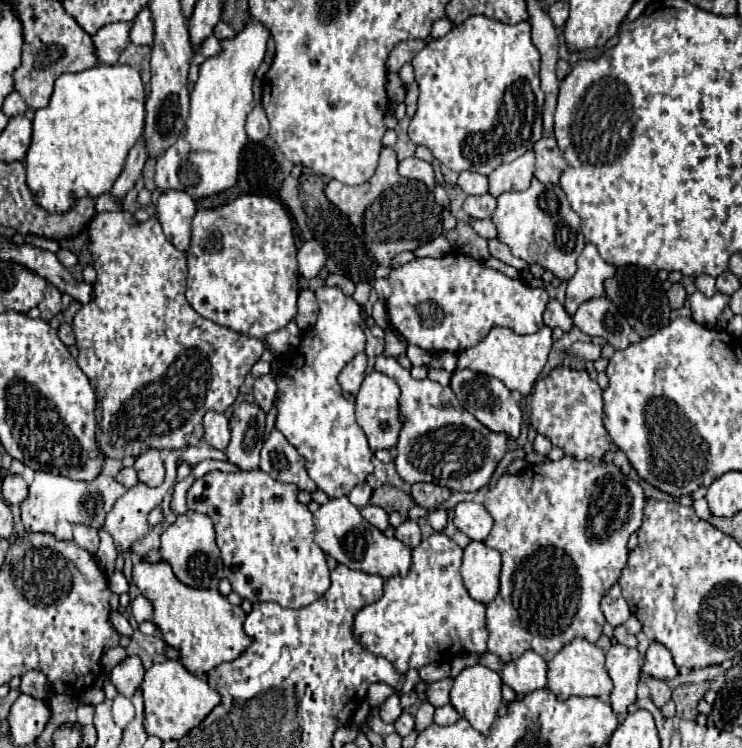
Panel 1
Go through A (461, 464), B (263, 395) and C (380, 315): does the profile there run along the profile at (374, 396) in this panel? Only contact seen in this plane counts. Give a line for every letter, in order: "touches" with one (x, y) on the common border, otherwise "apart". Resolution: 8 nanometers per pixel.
A: touches (398, 401)
B: apart
C: apart

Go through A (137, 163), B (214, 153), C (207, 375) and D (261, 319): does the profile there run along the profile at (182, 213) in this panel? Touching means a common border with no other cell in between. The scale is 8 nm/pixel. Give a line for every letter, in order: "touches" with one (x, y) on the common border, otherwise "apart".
A: apart
B: touches (180, 190)
C: touches (166, 236)
D: touches (190, 232)

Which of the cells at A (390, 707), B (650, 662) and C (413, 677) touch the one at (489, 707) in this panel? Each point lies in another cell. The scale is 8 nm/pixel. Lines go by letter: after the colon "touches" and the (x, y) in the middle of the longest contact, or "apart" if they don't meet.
A: apart
B: apart
C: apart

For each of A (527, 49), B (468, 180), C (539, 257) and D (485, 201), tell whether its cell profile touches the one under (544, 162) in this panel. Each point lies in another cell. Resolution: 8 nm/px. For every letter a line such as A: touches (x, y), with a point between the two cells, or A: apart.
A: touches (537, 141)
B: apart
C: touches (544, 182)
D: apart

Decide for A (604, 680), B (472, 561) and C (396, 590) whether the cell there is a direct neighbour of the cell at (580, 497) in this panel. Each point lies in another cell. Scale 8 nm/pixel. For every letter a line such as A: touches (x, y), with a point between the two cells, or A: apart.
A: touches (569, 642)
B: touches (500, 569)
C: touches (485, 627)

